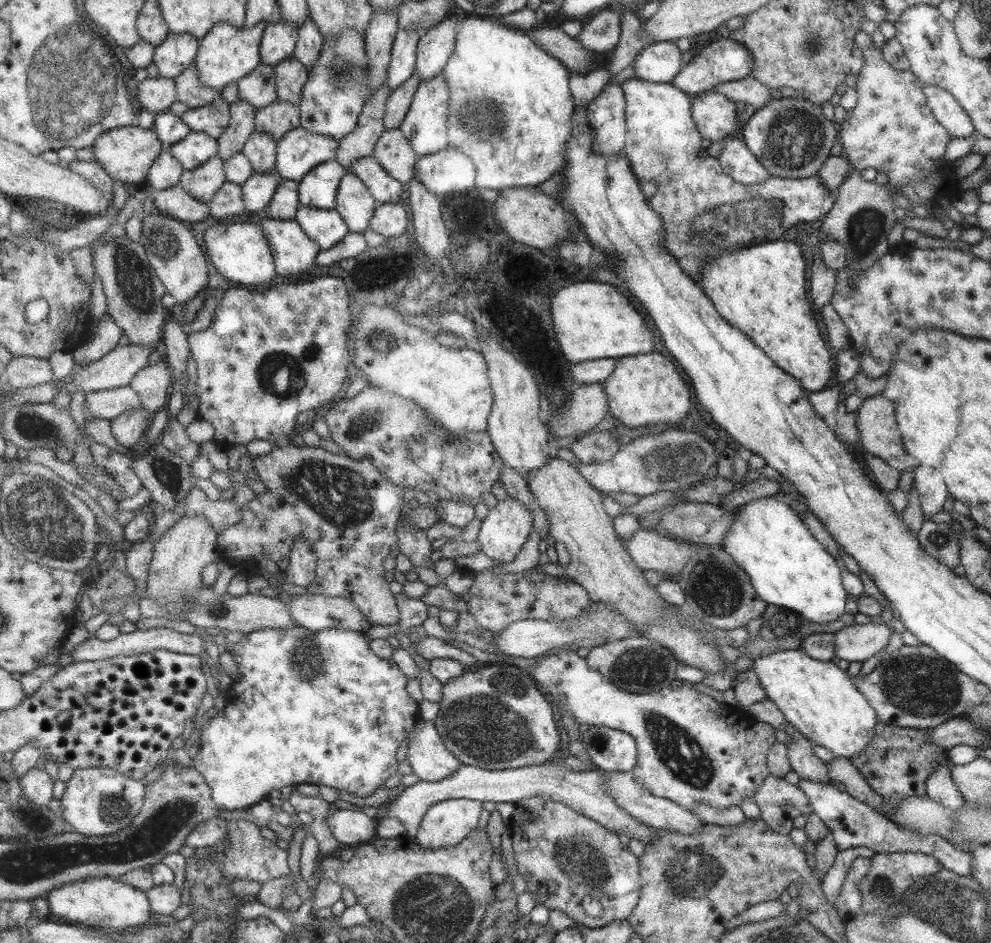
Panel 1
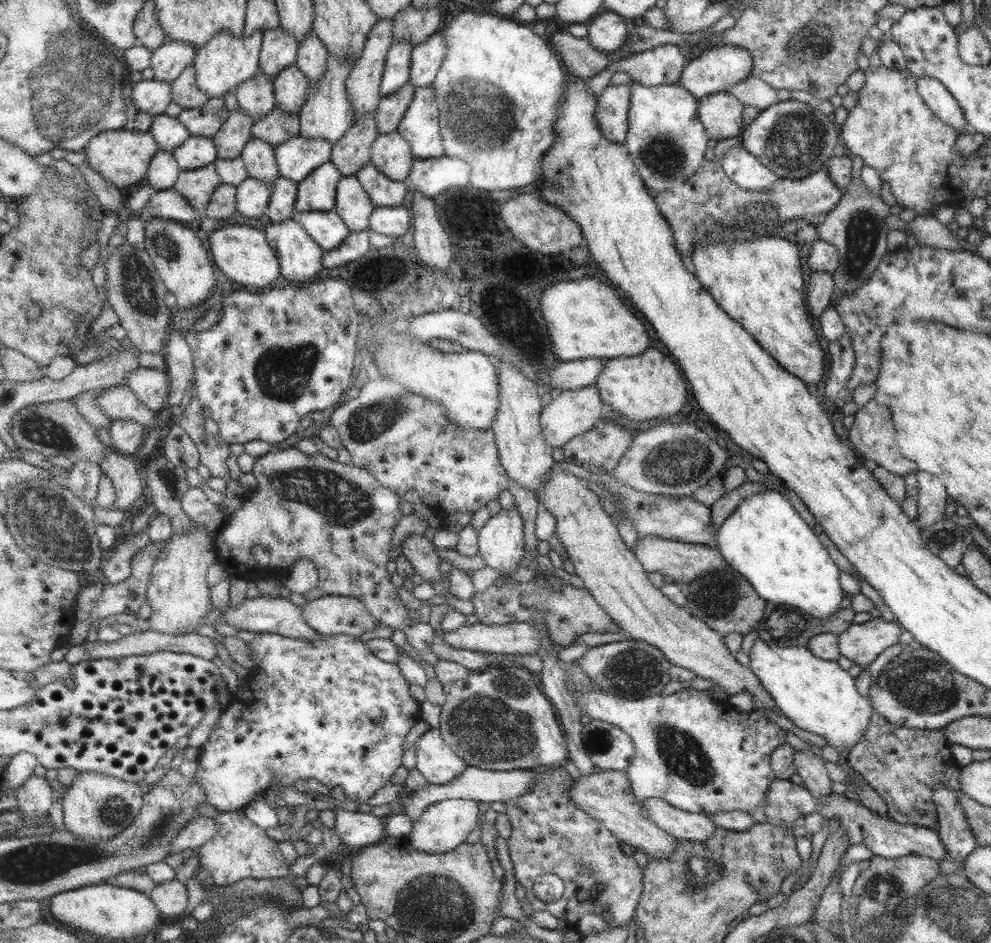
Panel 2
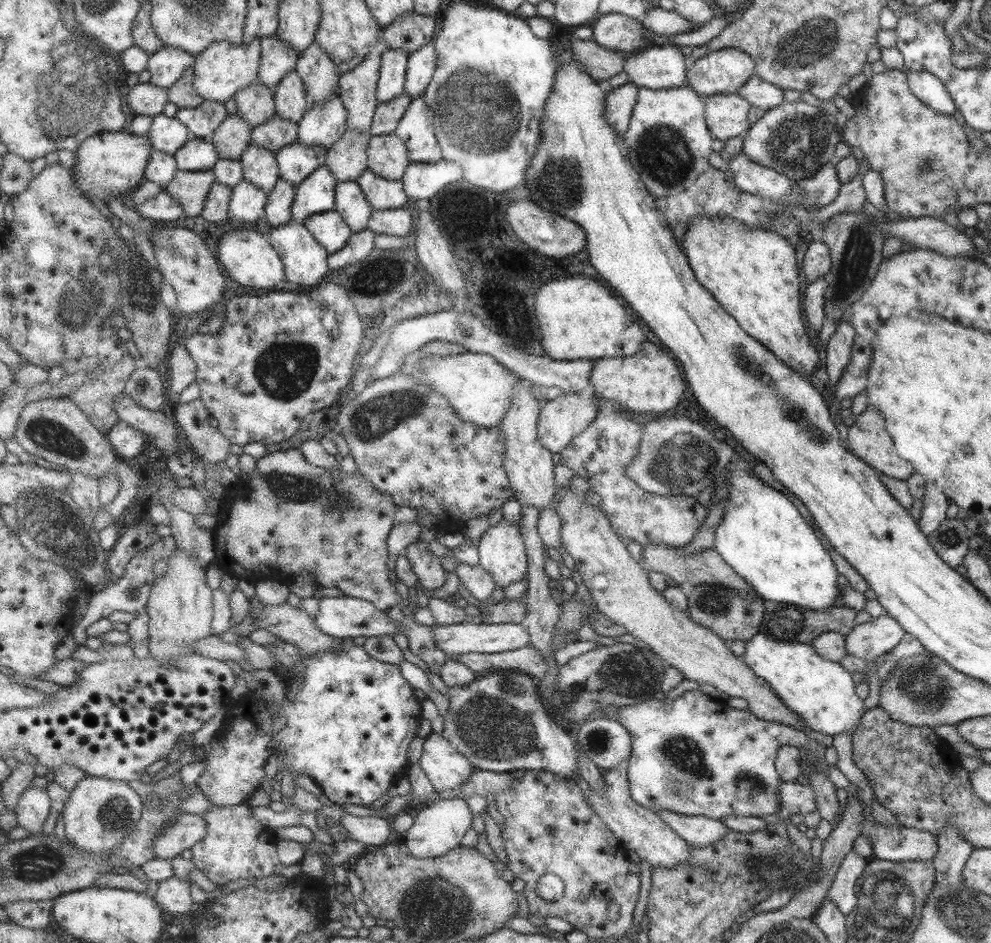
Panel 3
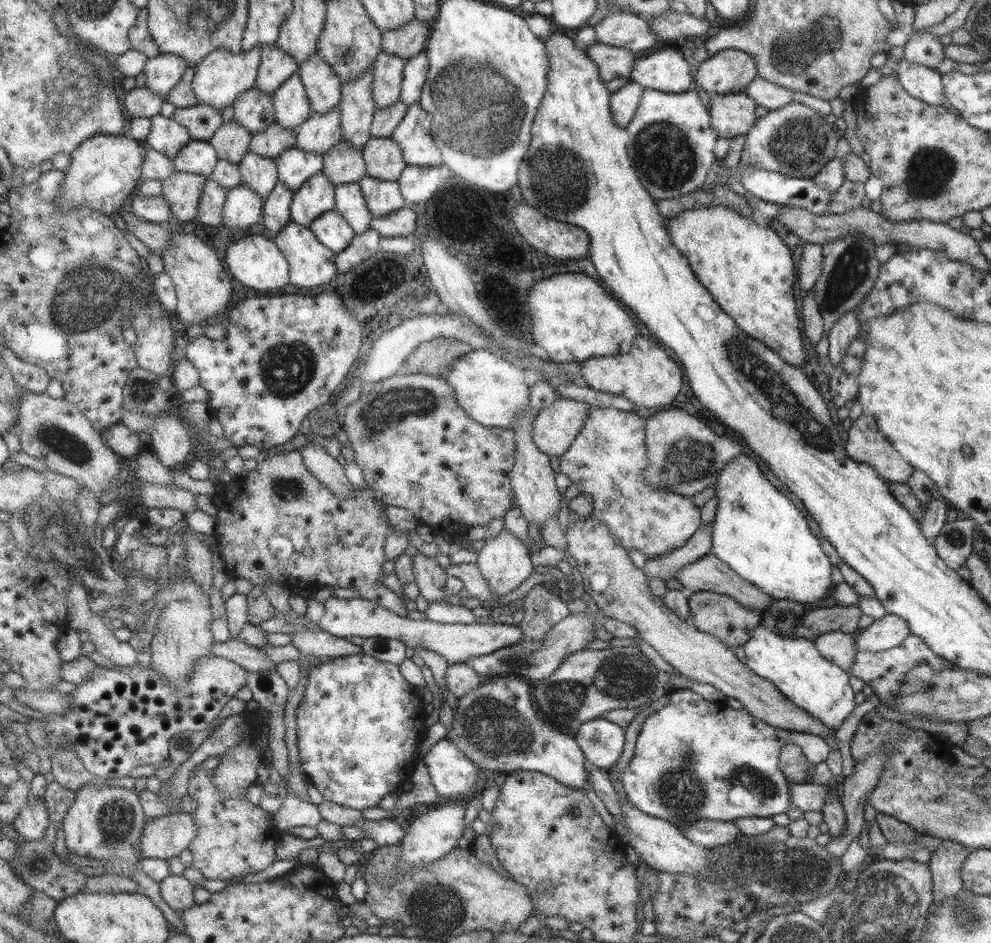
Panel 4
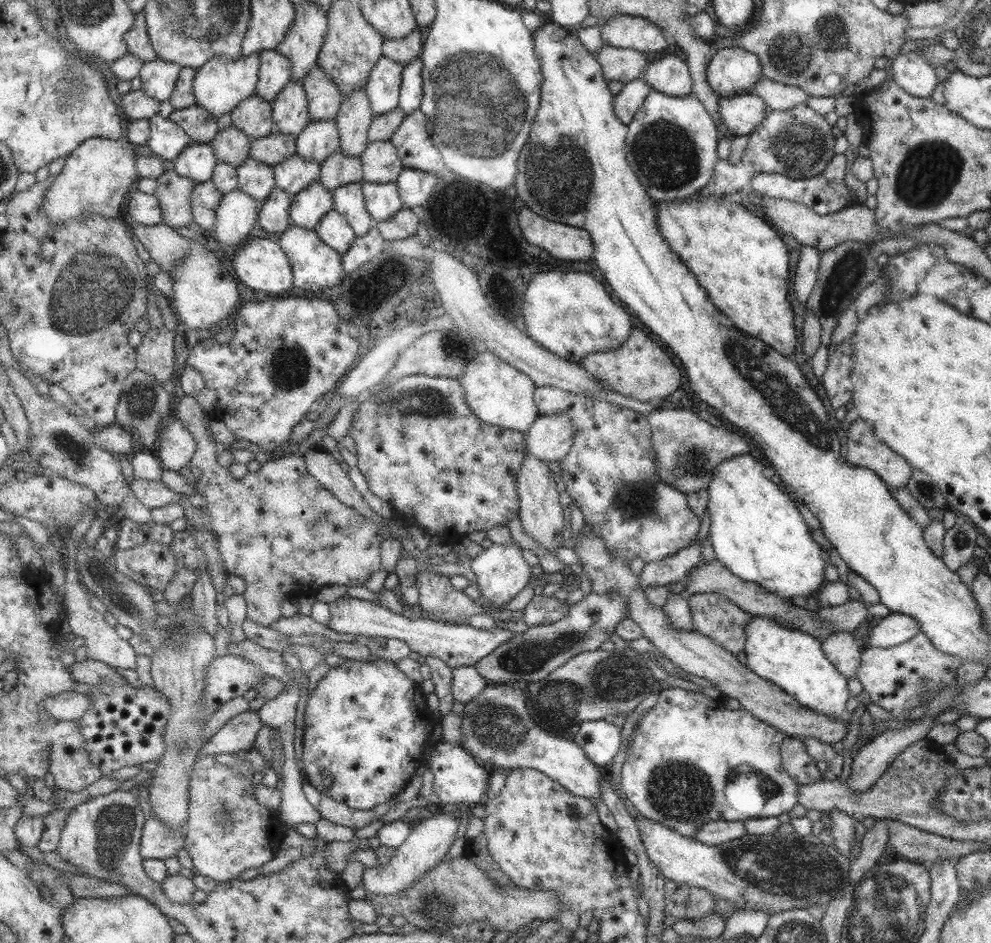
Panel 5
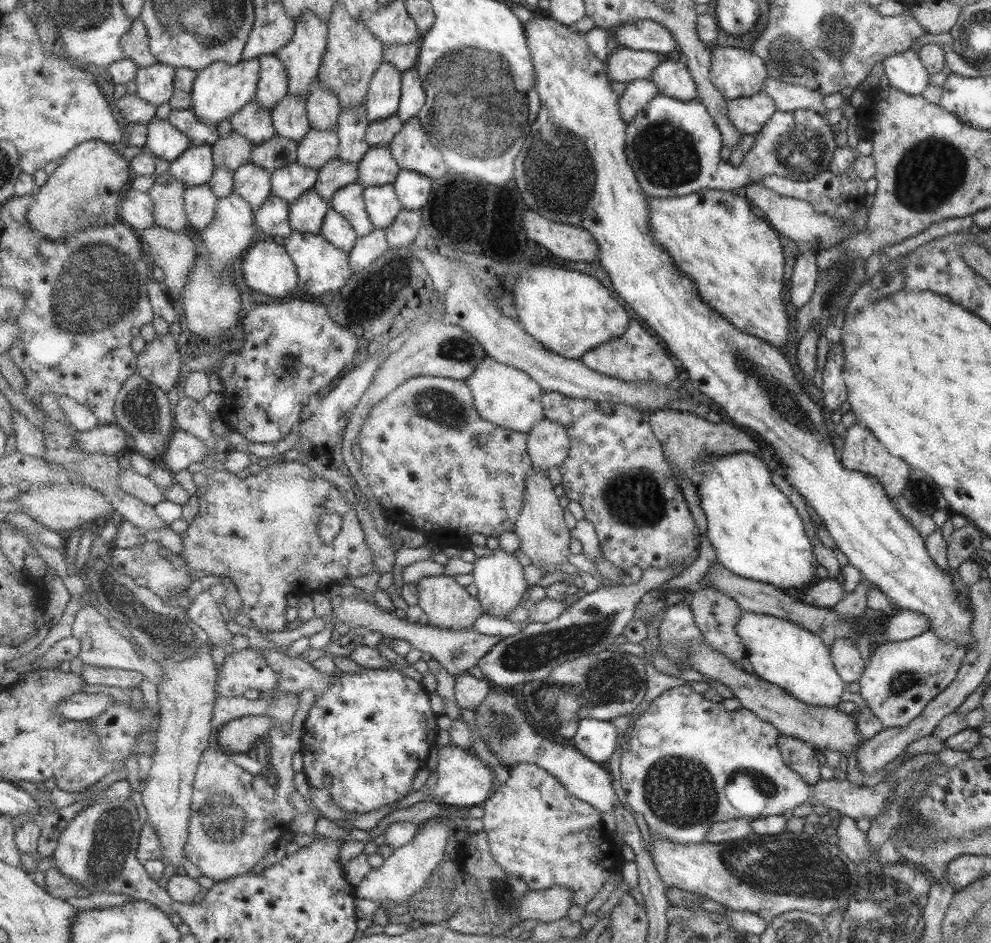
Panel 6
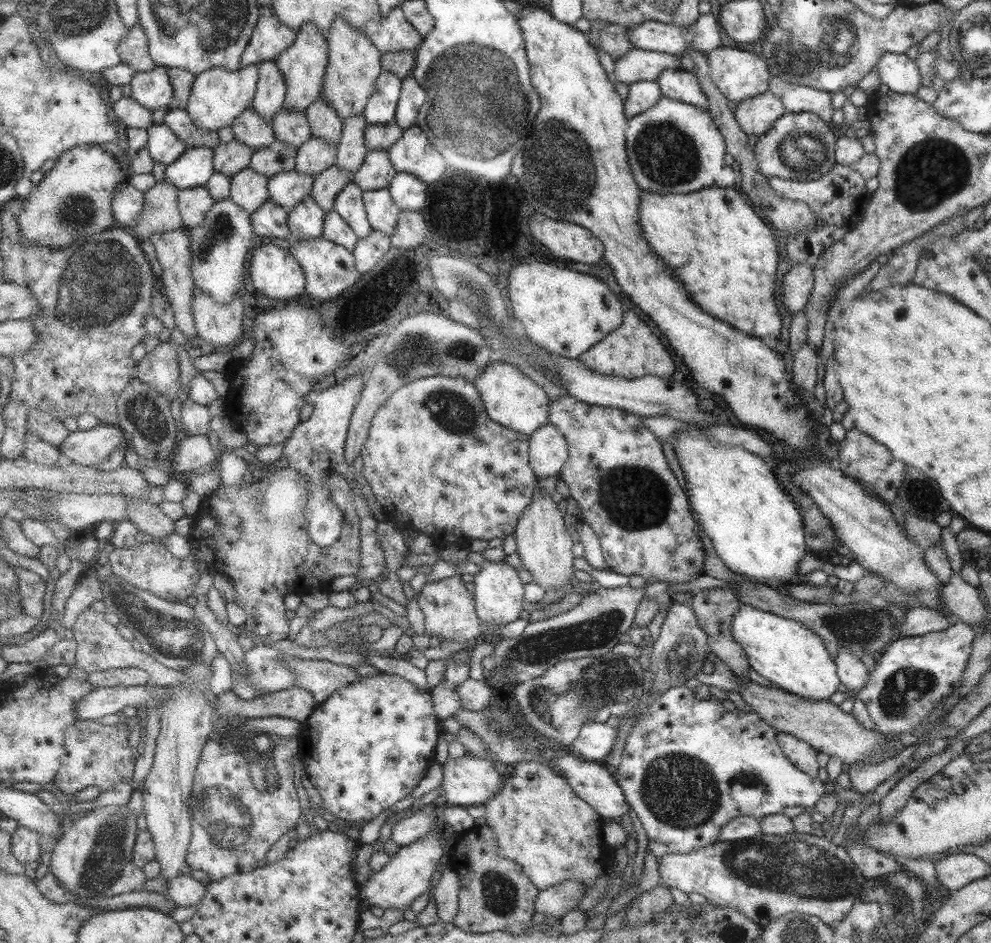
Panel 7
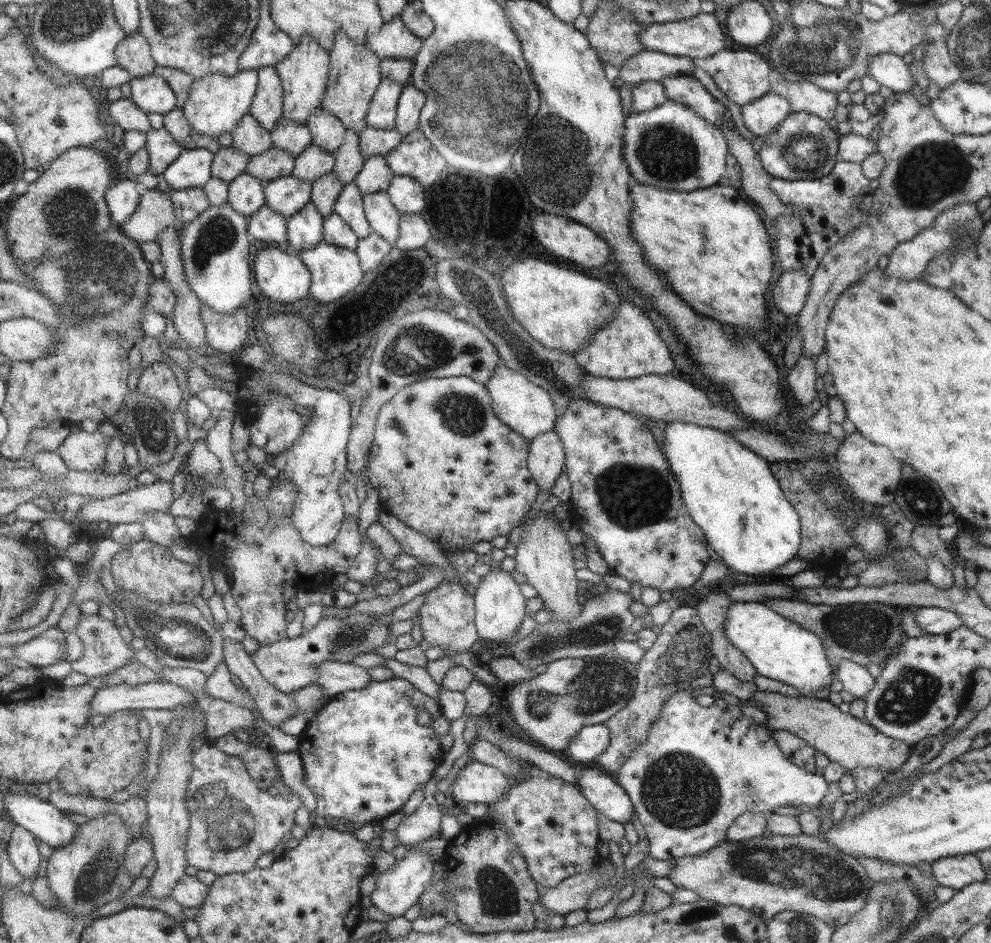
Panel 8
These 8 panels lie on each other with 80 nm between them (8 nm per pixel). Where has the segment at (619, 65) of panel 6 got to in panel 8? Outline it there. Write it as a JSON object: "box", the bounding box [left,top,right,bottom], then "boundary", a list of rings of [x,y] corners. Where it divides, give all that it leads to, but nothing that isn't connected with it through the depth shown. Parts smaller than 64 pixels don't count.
{"box":[618,49,694,85],"boundary":[[[645,49],[622,62],[618,78],[623,83],[635,85],[645,81],[660,82],[671,75],[693,76],[693,63],[694,60],[689,57],[669,56]]]}

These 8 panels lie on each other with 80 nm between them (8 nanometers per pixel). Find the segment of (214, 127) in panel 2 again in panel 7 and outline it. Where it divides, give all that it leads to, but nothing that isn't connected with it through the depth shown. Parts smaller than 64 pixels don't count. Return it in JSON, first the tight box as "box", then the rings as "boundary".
{"box":[167,109,221,148],"boundary":[[[171,109],[168,111],[167,123],[188,148],[217,148],[221,140],[217,131],[201,128],[195,124],[187,109]]]}

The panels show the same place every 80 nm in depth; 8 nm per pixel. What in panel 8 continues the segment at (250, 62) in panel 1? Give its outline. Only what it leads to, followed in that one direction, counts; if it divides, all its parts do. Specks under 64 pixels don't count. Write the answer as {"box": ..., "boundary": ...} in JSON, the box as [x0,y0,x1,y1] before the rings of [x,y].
{"box":[183,69,259,138],"boundary":[[[258,69],[240,70],[236,75],[209,73],[203,78],[195,79],[190,100],[183,108],[187,120],[195,130],[209,138],[234,133],[243,117],[250,114],[249,110],[258,93],[259,79]]]}

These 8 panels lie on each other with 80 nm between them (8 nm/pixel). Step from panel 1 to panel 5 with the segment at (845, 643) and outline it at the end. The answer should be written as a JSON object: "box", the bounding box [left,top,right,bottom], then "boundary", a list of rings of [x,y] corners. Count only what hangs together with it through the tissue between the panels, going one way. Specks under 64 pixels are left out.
{"box":[865,612,919,647],"boundary":[[[891,612],[879,620],[866,639],[865,647],[895,647],[918,634],[919,625],[908,615]]]}

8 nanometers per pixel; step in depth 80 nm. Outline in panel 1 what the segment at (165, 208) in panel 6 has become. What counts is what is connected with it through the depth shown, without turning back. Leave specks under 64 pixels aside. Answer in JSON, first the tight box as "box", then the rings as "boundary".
{"box":[181,156,228,204],"boundary":[[[213,156],[203,166],[186,170],[181,178],[181,186],[188,190],[193,198],[203,204],[210,204],[224,185],[228,182],[225,161],[219,156]]]}

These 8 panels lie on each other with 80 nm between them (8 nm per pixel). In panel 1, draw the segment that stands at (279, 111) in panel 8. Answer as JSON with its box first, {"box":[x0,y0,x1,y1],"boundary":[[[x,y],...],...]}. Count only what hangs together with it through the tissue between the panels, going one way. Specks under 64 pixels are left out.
{"box":[262,20,300,67],"boundary":[[[285,20],[271,21],[262,40],[262,61],[276,67],[279,62],[294,56],[300,28]]]}

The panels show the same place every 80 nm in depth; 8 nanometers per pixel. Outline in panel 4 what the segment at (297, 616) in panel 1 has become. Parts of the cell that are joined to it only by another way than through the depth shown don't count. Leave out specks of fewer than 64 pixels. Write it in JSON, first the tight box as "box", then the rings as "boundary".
{"box":[318,596,525,666],"boundary":[[[329,596],[325,602],[325,608],[327,608],[326,616],[323,616],[318,623],[325,632],[333,634],[333,636],[345,638],[356,638],[356,639],[369,639],[372,637],[384,637],[393,638],[398,645],[409,646],[409,648],[425,648],[427,652],[435,652],[439,654],[449,666],[451,664],[466,663],[469,658],[475,658],[475,656],[485,656],[485,654],[491,654],[495,650],[501,648],[513,646],[521,639],[525,638],[522,634],[522,630],[518,626],[503,625],[496,623],[495,625],[489,626],[489,624],[441,624],[431,622],[431,620],[412,620],[399,617],[395,615],[395,612],[391,612],[387,608],[383,608],[376,602],[367,601],[366,599],[359,596],[358,598],[339,599],[337,597]]]}

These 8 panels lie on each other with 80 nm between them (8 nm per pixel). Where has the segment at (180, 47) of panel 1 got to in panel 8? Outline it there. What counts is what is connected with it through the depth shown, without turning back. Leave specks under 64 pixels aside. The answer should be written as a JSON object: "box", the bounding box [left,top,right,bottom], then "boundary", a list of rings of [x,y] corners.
{"box":[129,75,177,115],"boundary":[[[145,75],[129,83],[131,98],[141,110],[166,115],[176,109],[177,95],[166,78],[161,75]]]}

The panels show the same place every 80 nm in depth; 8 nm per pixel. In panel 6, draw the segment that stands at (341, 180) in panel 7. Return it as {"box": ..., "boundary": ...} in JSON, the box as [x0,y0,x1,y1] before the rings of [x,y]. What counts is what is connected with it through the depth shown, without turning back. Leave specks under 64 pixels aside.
{"box":[314,160,359,206],"boundary":[[[331,160],[327,166],[320,169],[319,179],[314,189],[321,195],[321,198],[332,206],[334,194],[337,190],[345,188],[352,183],[359,181],[358,164],[347,164],[343,160]]]}

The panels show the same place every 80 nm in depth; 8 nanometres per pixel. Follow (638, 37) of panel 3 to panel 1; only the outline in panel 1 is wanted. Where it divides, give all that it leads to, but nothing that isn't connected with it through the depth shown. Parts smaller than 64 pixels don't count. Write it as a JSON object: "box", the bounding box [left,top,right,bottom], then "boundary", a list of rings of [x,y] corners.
{"box":[574,11,621,52],"boundary":[[[599,11],[589,21],[582,20],[581,30],[574,39],[585,50],[605,52],[618,44],[621,36],[621,18],[612,11]]]}

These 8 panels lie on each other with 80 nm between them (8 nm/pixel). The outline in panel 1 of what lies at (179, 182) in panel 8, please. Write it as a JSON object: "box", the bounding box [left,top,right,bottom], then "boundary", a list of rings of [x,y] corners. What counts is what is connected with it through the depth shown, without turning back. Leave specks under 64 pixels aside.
{"box":[168,131,219,170],"boundary":[[[191,131],[185,140],[177,142],[168,150],[183,164],[185,170],[193,170],[203,166],[213,156],[218,156],[219,142],[209,134]]]}

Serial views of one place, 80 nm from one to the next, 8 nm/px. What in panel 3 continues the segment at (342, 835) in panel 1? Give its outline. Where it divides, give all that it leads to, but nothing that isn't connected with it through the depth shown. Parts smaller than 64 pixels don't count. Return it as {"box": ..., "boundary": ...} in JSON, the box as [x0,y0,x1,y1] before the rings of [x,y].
{"box":[340,813,395,846],"boundary":[[[343,813],[340,825],[346,830],[349,839],[369,846],[385,844],[395,833],[391,818],[386,816],[354,816]]]}

